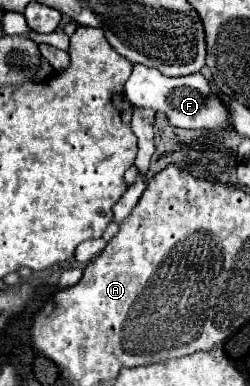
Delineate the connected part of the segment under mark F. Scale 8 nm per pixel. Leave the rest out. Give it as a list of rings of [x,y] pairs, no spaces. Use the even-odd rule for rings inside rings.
[[[134,64],[130,78],[124,84],[124,96],[140,108],[152,108],[168,118],[168,124],[182,130],[230,130],[232,110],[222,100],[222,94],[212,86],[204,74],[188,74],[182,78],[168,78],[162,72],[144,64]]]

